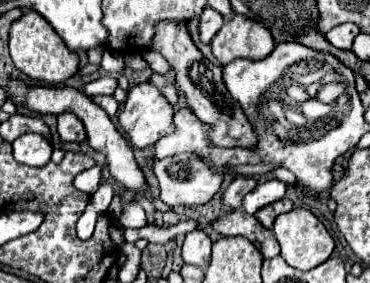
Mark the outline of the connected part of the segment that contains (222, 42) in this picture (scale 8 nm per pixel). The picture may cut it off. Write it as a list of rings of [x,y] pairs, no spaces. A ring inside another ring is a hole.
[[[233,16],[211,40],[213,56],[225,66],[235,58],[253,58],[261,60],[273,52],[275,42],[269,36],[267,28],[245,18]]]

